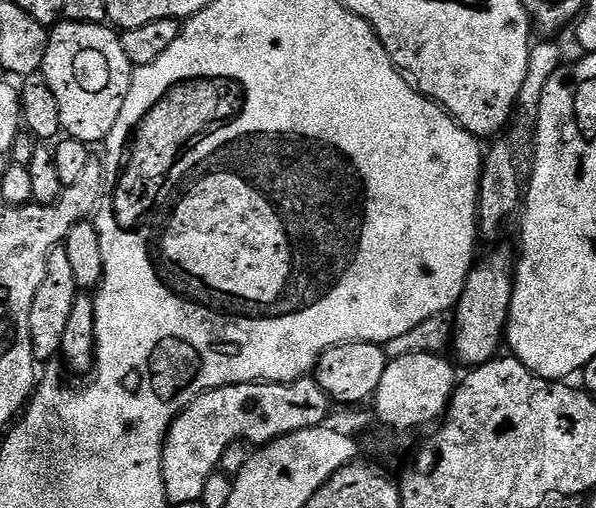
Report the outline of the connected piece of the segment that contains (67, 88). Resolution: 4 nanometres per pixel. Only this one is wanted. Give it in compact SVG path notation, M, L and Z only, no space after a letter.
M62 21L49 32L40 74L48 81L52 93L56 93L63 132L71 139L95 145L112 133L116 117L124 109L124 97L128 97L134 71L113 26Z

